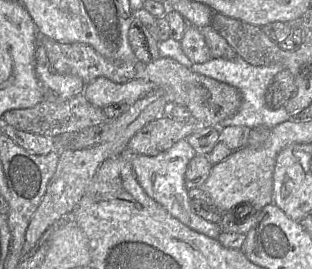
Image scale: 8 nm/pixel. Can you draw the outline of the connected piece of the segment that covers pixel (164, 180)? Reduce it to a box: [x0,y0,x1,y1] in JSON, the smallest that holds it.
[131,138,222,239]

